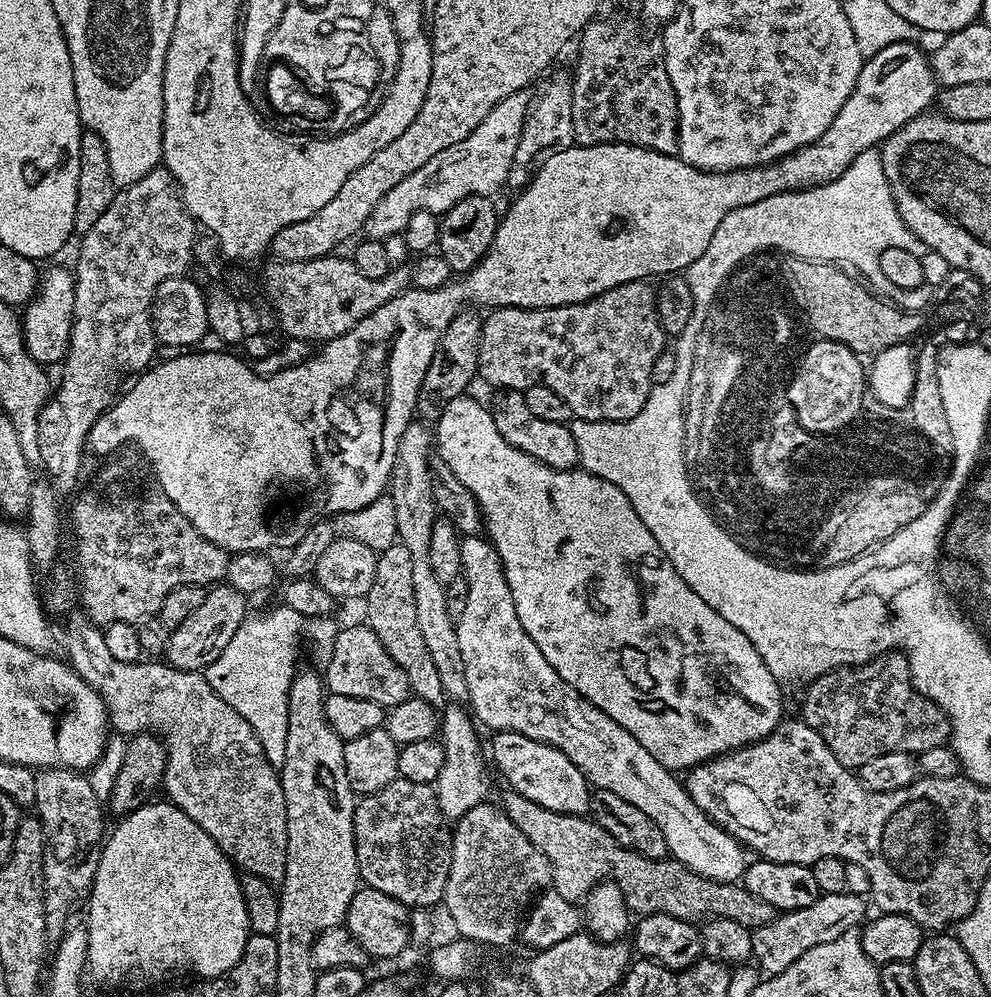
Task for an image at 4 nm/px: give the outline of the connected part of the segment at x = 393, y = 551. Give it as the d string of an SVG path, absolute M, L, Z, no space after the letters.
M399 542L391 544L385 552L379 553L376 557L377 570L374 573L374 582L367 597L368 617L366 623L369 628L378 634L382 646L386 646L386 654L406 670L406 678L410 682L412 692L421 696L426 702L433 706L440 706L445 703L444 687L442 680L438 678L438 670L434 670L434 658L430 658L430 650L426 650L426 641L422 638L422 630L418 628L418 610L414 610L414 570L410 562L410 550Z

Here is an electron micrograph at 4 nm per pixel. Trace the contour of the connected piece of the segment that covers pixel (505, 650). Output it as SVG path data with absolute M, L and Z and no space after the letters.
M483 535L464 536L460 541L460 558L462 560L460 571L464 581L468 583L468 593L466 594L466 611L462 613L460 620L455 621L455 626L458 634L458 650L462 650L462 666L466 670L467 703L470 705L471 715L481 725L484 723L486 727L492 728L493 733L526 734L526 738L534 738L538 742L546 742L550 746L562 750L562 754L566 754L566 758L570 758L570 762L574 762L574 766L578 766L578 770L588 779L588 783L593 789L610 790L610 794L618 794L618 798L622 798L625 802L631 802L633 806L638 806L638 810L642 810L642 814L646 814L646 818L650 818L654 822L654 826L658 826L658 830L662 830L662 838L666 838L668 856L671 859L678 861L679 864L685 864L690 870L694 870L694 874L707 880L723 884L737 883L743 877L746 867L746 859L744 860L746 852L740 841L735 840L726 829L717 826L696 805L694 798L690 798L687 787L681 781L680 784L676 781L677 773L673 769L662 766L662 762L658 762L658 758L654 758L654 754L650 754L650 750L646 750L646 746L642 746L642 742L638 742L638 738L634 738L634 734L630 734L630 730L622 730L622 726L618 726L618 722L614 722L614 718L610 718L602 710L598 710L598 706L594 706L587 696L578 694L578 690L574 690L574 686L570 686L570 682L562 682L562 678L558 678L558 670L554 670L554 666L550 666L550 662L546 662L546 654L542 654L542 650L538 650L538 646L534 646L534 638L530 638L530 634L526 634L526 630L522 630L522 622L518 622L518 610L514 610L514 594L510 594L510 586L506 582L506 574L496 553L496 547Z

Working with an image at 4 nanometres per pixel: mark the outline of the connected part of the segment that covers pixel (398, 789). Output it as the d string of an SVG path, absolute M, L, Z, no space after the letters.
M397 779L383 790L361 797L355 810L355 848L361 881L412 910L428 910L443 901L452 862L451 831L444 830L435 787Z

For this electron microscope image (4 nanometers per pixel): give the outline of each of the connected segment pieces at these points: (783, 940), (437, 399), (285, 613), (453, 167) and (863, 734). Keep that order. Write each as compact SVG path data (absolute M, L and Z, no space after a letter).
M850 891L842 894L822 894L814 906L806 906L802 910L782 912L766 926L755 929L752 933L752 960L761 973L773 976L786 966L791 966L797 958L802 958L810 946L822 946L822 942L834 942L838 934L846 934L846 930L860 928L865 923L865 897L856 896Z
M461 310L450 322L450 326L446 326L442 338L438 338L434 358L430 358L430 366L426 366L426 374L422 378L422 386L416 399L415 415L421 421L436 421L442 414L444 405L463 395L469 389L467 387L470 382L475 381L478 374L478 346L482 338L483 325L481 313L476 313L476 310Z
M283 606L272 608L261 616L249 615L238 626L238 634L230 638L226 650L222 650L222 654L218 654L218 658L203 671L214 694L218 694L226 706L234 706L234 710L250 722L273 766L279 766L286 758L288 699L290 686L298 675L296 647L300 644L304 624L305 616Z
M527 91L515 92L482 122L462 142L434 154L426 166L418 166L414 174L402 178L378 206L374 206L371 218L368 219L366 232L373 240L385 240L390 235L403 233L406 222L410 222L410 214L418 210L430 210L437 214L443 214L450 211L462 198L467 196L492 196L501 187L502 189L508 183L508 171L510 162L514 162L514 150L518 150L518 140L520 131L524 125L524 117L528 115L530 107L530 96Z
M904 654L877 656L860 667L836 668L813 680L806 690L812 696L804 700L802 719L822 734L834 758L853 770L878 754L919 754L945 747L952 735L947 715L930 698L916 692Z

